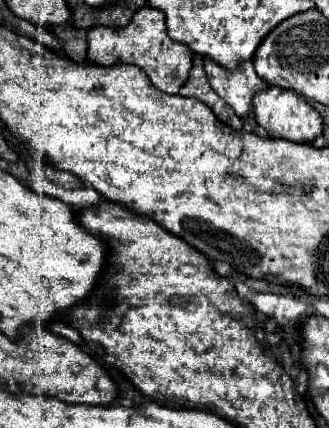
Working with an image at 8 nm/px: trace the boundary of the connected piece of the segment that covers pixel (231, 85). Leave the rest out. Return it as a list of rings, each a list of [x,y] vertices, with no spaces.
[[[203,58],[211,88],[235,110],[239,118],[245,118],[251,110],[251,98],[257,90],[265,90],[269,84],[257,76],[251,62],[241,62],[237,70],[225,70],[211,58]]]

